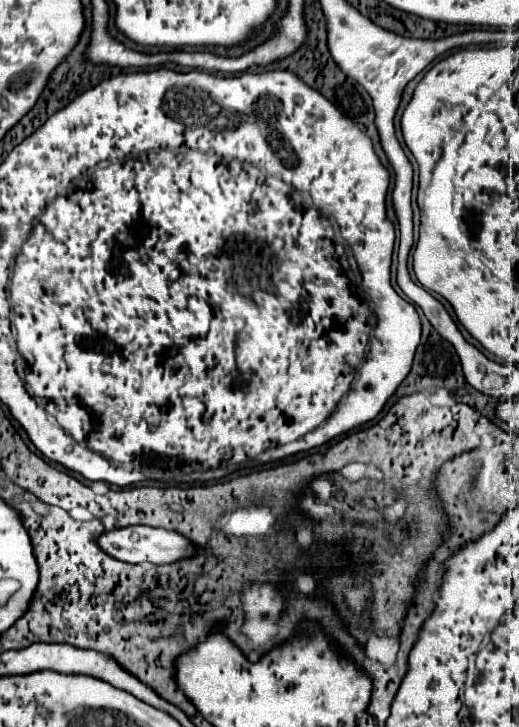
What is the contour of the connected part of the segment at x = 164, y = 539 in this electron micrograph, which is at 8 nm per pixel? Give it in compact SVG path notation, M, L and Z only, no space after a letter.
M128 525L128 527L120 527L120 529L112 529L112 531L104 531L102 535L96 537L98 547L124 563L154 563L154 565L164 565L164 563L174 563L178 559L184 559L186 555L192 555L196 549L192 547L192 543L174 533L174 531L166 531L166 529L156 529L156 527L146 527L146 525Z

